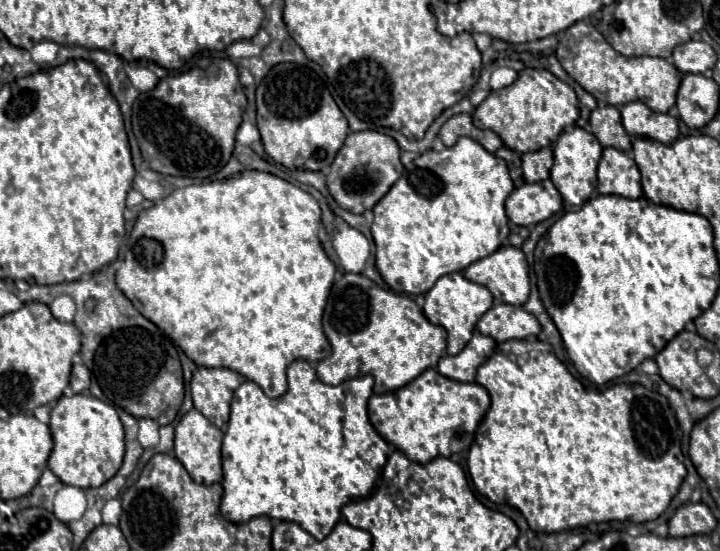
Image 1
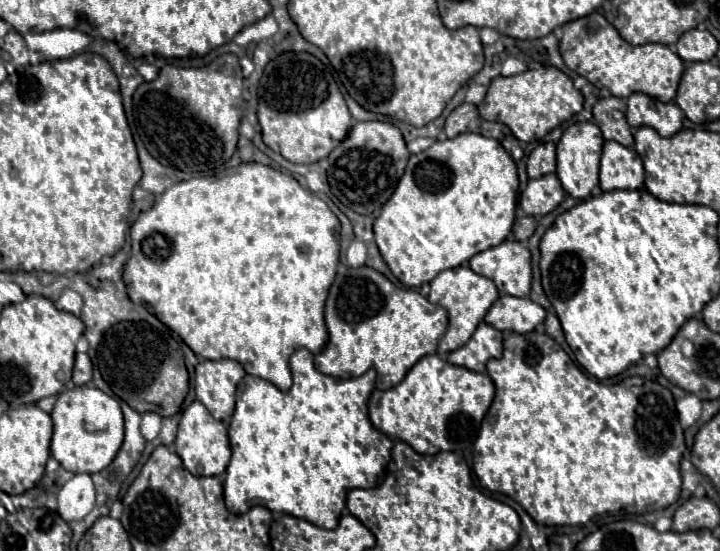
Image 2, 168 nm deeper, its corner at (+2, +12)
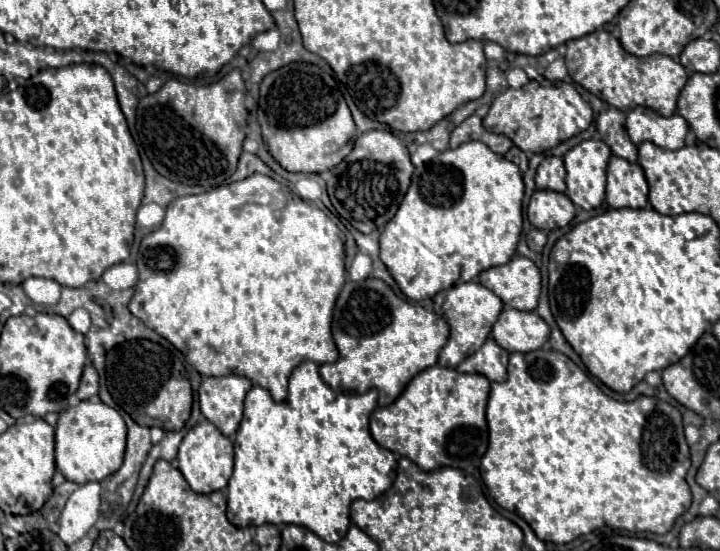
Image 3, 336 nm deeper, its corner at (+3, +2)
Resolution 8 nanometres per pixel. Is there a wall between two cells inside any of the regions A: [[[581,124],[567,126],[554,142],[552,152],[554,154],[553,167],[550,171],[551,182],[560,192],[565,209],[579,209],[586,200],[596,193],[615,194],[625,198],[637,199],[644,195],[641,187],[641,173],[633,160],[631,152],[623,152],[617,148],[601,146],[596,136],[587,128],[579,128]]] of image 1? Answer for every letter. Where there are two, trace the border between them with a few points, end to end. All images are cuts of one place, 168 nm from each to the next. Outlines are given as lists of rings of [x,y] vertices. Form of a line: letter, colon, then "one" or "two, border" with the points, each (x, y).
A: two, border (604, 147), (600, 153), (597, 165), (595, 189), (597, 191)

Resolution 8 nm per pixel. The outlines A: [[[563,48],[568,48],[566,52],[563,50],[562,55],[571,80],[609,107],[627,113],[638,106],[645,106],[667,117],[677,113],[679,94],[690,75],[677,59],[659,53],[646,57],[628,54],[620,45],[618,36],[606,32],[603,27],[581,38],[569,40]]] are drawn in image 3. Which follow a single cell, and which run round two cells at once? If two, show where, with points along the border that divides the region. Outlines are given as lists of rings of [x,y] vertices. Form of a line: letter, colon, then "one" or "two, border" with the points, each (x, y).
A: one

